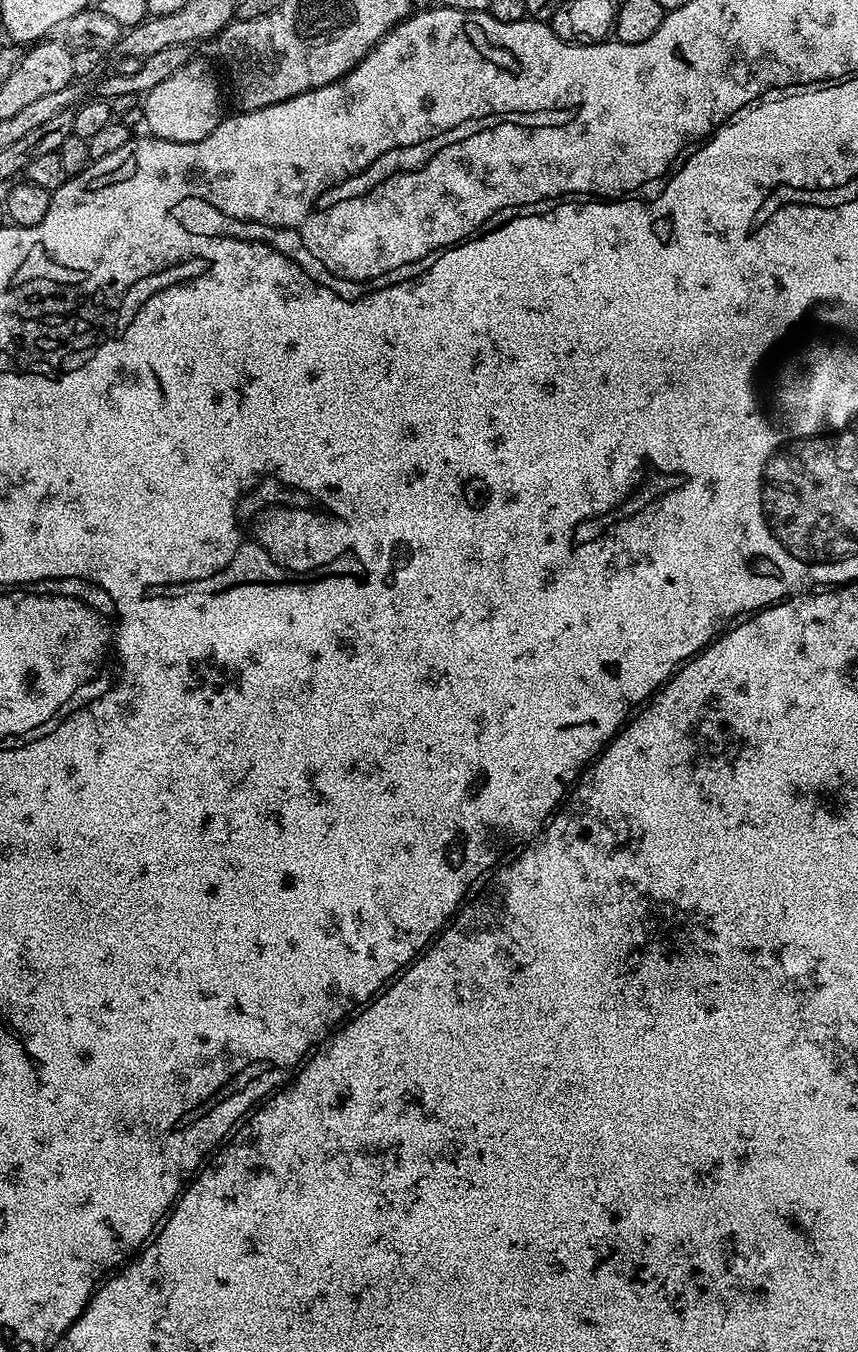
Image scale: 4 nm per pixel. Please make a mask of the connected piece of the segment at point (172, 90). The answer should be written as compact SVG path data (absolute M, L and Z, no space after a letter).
M199 58L189 60L186 66L182 66L182 70L178 70L178 74L170 74L166 82L154 86L154 90L146 93L142 100L143 123L145 125L148 123L147 131L160 140L182 142L183 144L198 142L206 138L206 134L213 132L220 125L221 119L220 84L216 81L216 72L206 61L199 60Z

